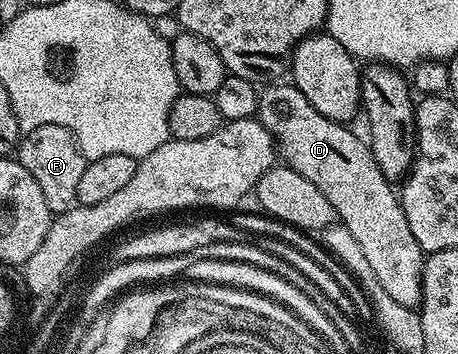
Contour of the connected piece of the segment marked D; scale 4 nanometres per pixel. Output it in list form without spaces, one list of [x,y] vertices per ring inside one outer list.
[[[273,83],[268,86],[269,89],[260,94],[259,100],[257,102],[257,116],[256,120],[260,121],[261,126],[273,136],[274,142],[277,146],[277,151],[280,160],[284,162],[288,168],[293,169],[299,175],[303,175],[303,179],[307,179],[307,183],[315,183],[315,187],[319,187],[319,191],[323,191],[323,195],[327,195],[327,199],[331,202],[331,207],[335,207],[337,216],[339,218],[340,224],[345,225],[347,230],[351,231],[352,235],[355,237],[355,242],[359,245],[359,251],[361,252],[361,261],[363,265],[373,272],[373,277],[375,280],[381,284],[381,289],[386,293],[388,300],[395,304],[404,305],[408,307],[417,307],[421,304],[421,272],[425,266],[426,254],[421,252],[419,243],[415,243],[415,235],[411,235],[411,227],[407,227],[407,219],[403,215],[403,207],[401,206],[401,198],[399,196],[398,190],[391,184],[391,181],[384,177],[380,173],[379,167],[376,166],[375,159],[372,157],[372,151],[368,144],[364,140],[357,138],[355,134],[349,130],[350,126],[348,124],[332,121],[327,119],[323,115],[319,115],[319,111],[315,111],[315,107],[311,107],[311,103],[307,103],[307,95],[303,95],[303,91],[299,91],[296,85],[292,83],[286,83],[286,85],[281,85],[285,83]]]

